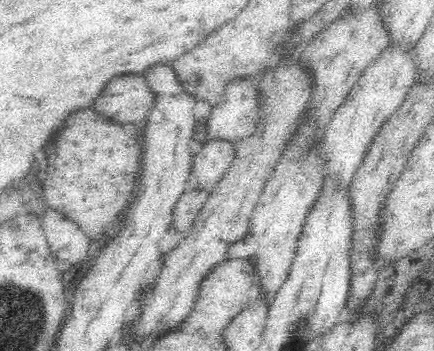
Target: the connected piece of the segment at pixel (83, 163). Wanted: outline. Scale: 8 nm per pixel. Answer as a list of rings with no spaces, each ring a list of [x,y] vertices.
[[[87,108],[75,112],[75,116],[57,130],[49,146],[49,170],[47,180],[43,182],[47,206],[75,222],[89,240],[107,238],[109,226],[121,222],[123,210],[127,210],[137,194],[141,168],[138,140],[133,140],[122,125]]]

